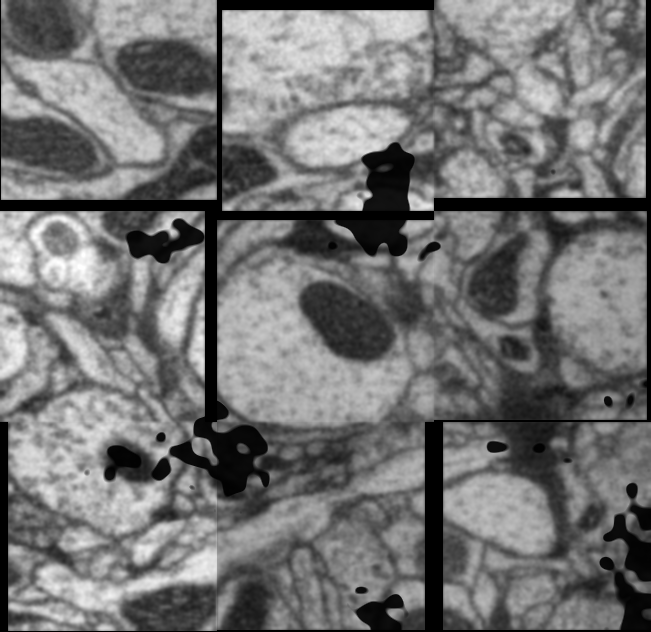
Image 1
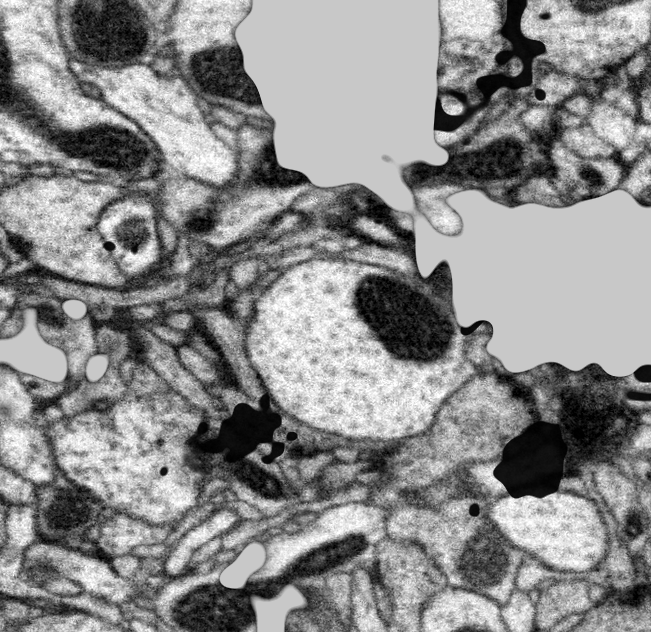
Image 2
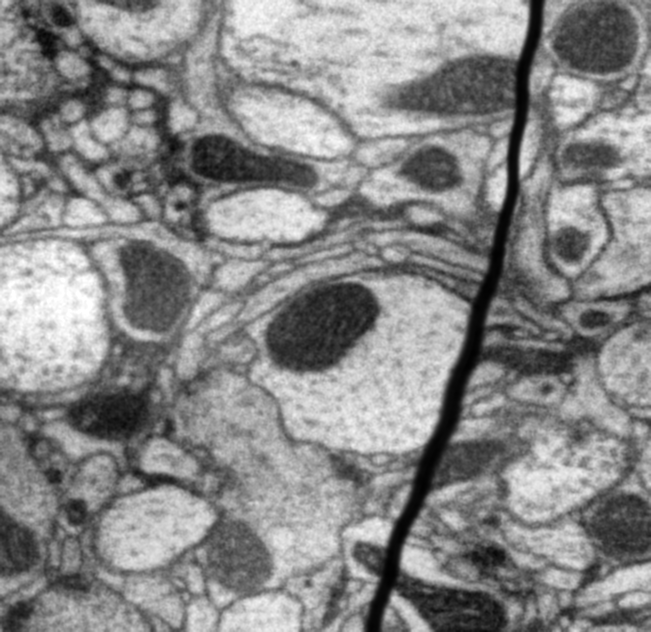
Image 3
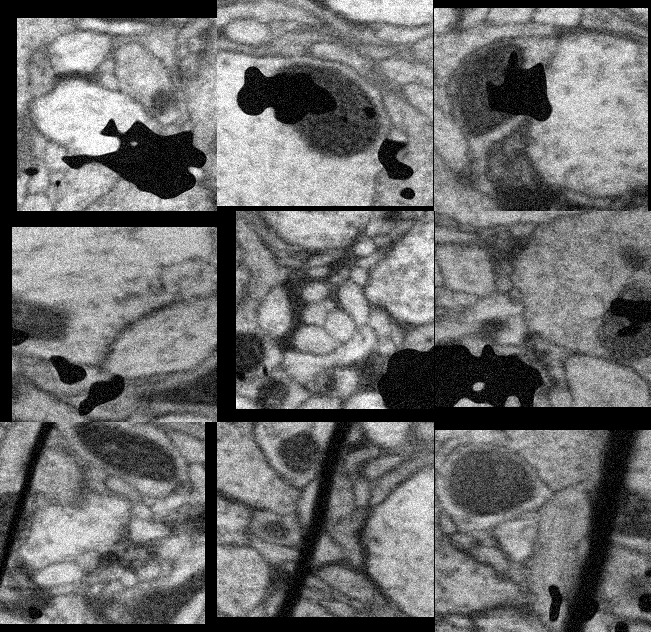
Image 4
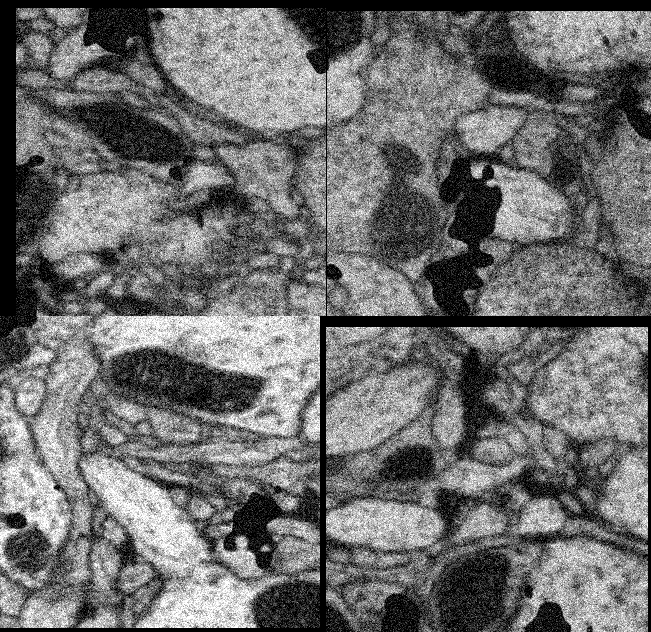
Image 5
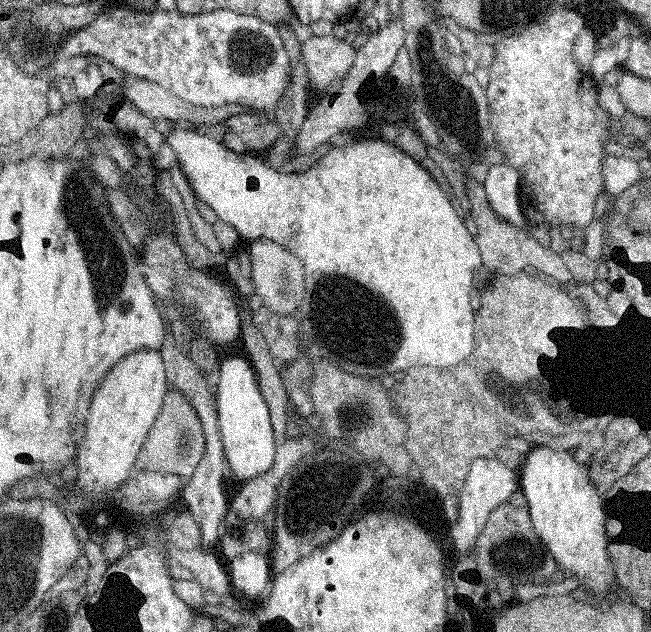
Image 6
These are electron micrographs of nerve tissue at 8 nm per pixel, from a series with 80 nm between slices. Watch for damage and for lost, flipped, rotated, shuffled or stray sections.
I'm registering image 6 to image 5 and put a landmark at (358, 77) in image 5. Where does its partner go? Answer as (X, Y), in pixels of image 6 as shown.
(418, 363)

